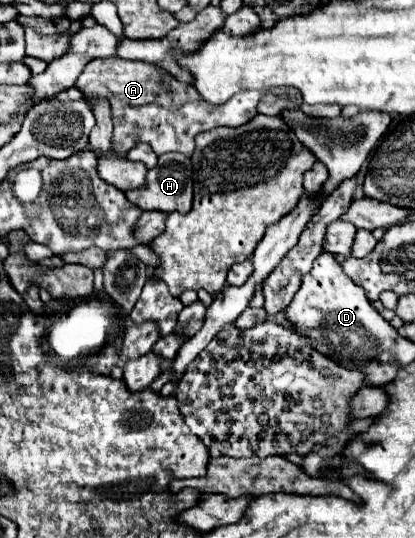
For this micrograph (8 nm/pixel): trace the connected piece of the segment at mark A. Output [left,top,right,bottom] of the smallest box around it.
[77,57,264,157]

